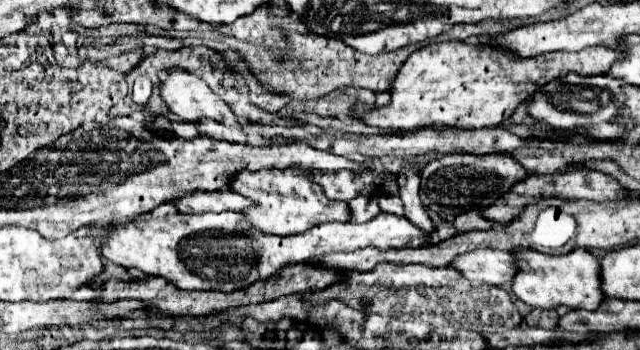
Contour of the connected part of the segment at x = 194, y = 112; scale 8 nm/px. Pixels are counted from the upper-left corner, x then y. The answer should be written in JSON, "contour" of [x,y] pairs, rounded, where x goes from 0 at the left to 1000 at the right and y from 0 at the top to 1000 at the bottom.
{"contour":[[[263,194],[259,200],[259,229],[250,234],[250,274],[259,291],[259,303],[281,337],[288,337],[291,349],[306,349],[313,337],[334,337],[353,360],[372,360],[359,303],[328,257],[328,246],[309,223],[303,206],[294,206],[288,194]]]}

